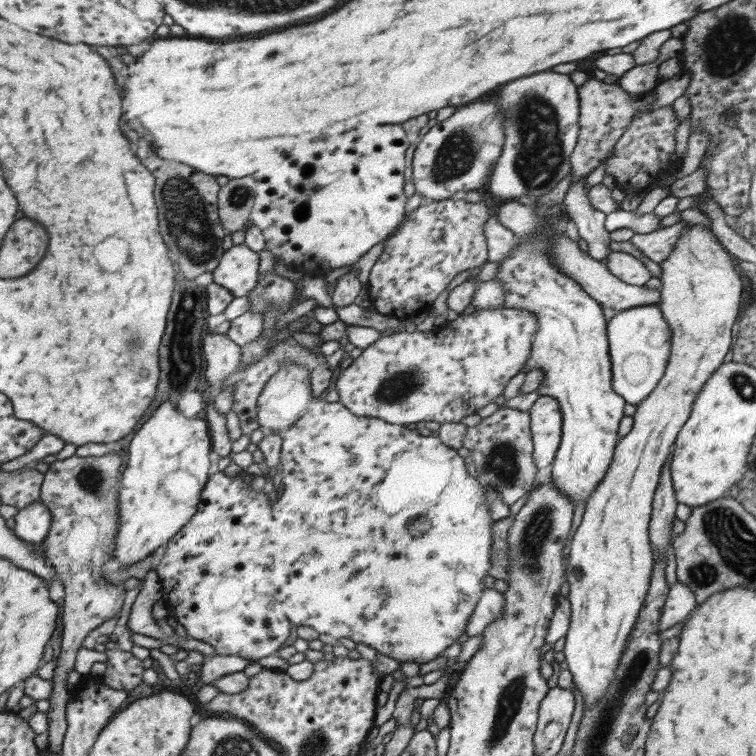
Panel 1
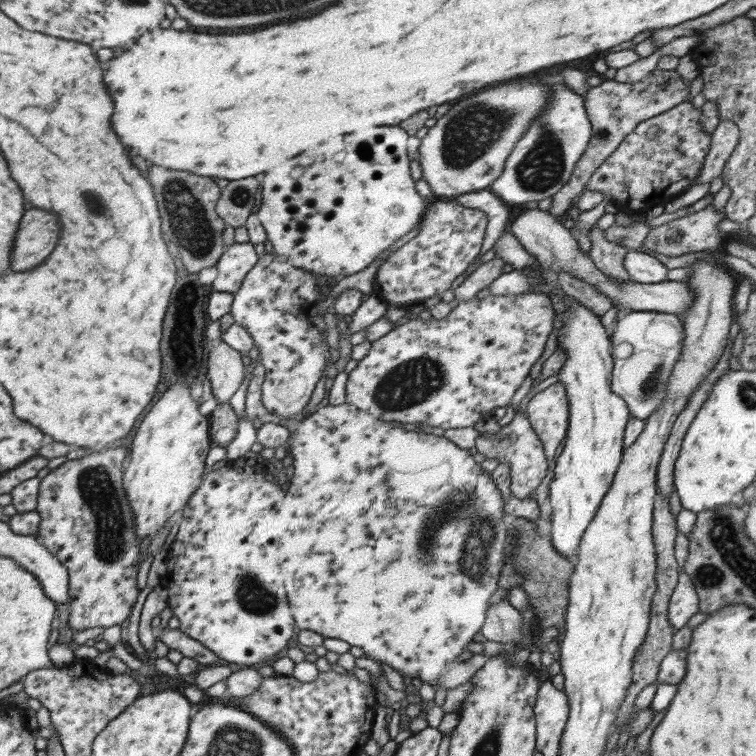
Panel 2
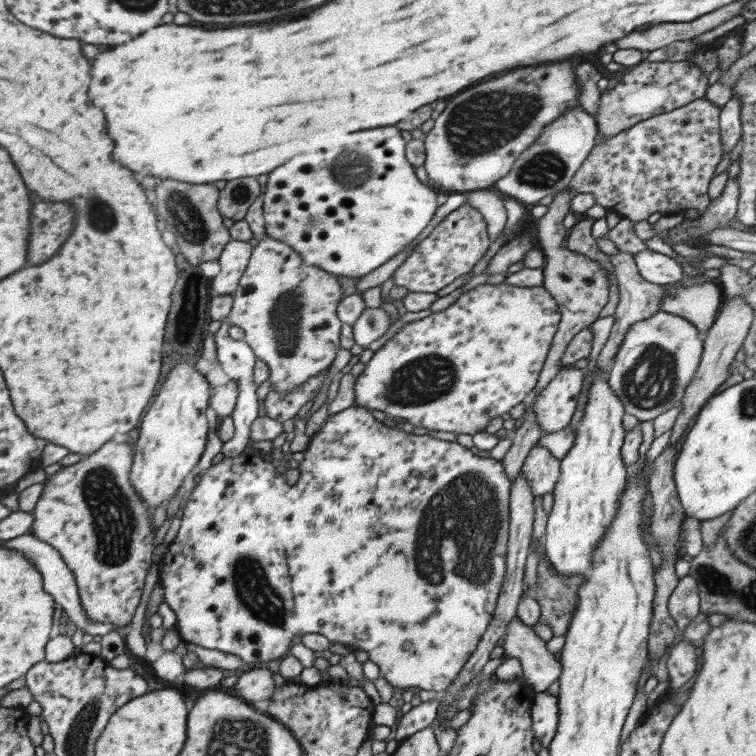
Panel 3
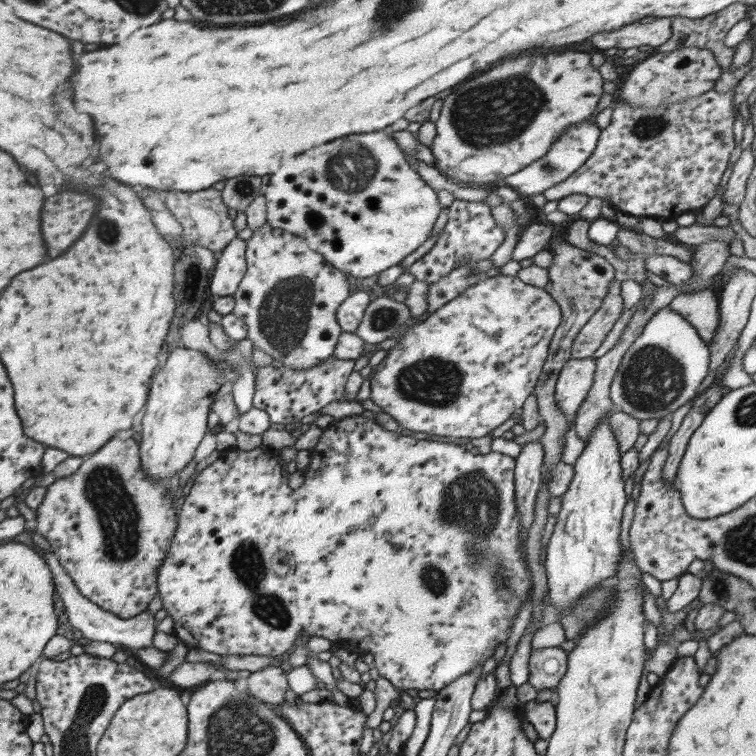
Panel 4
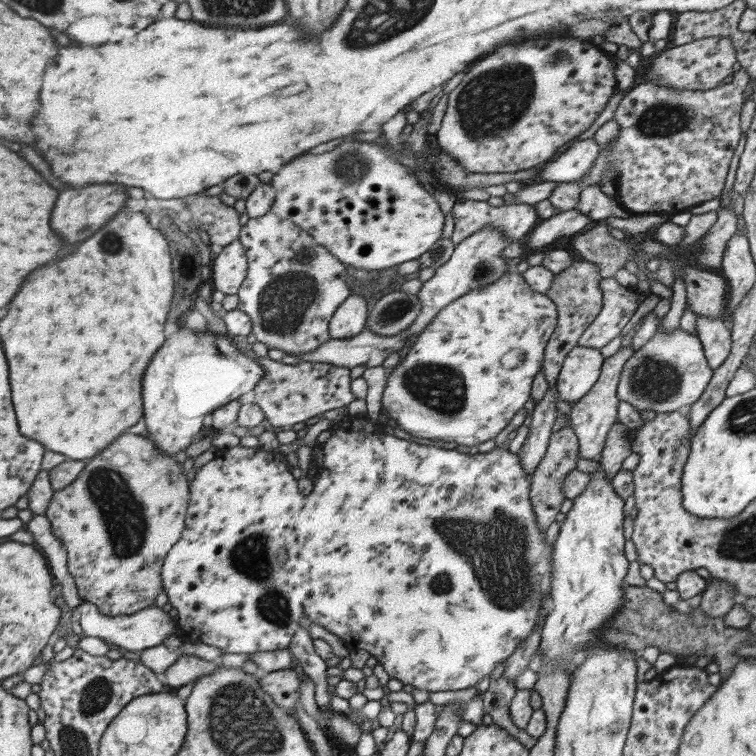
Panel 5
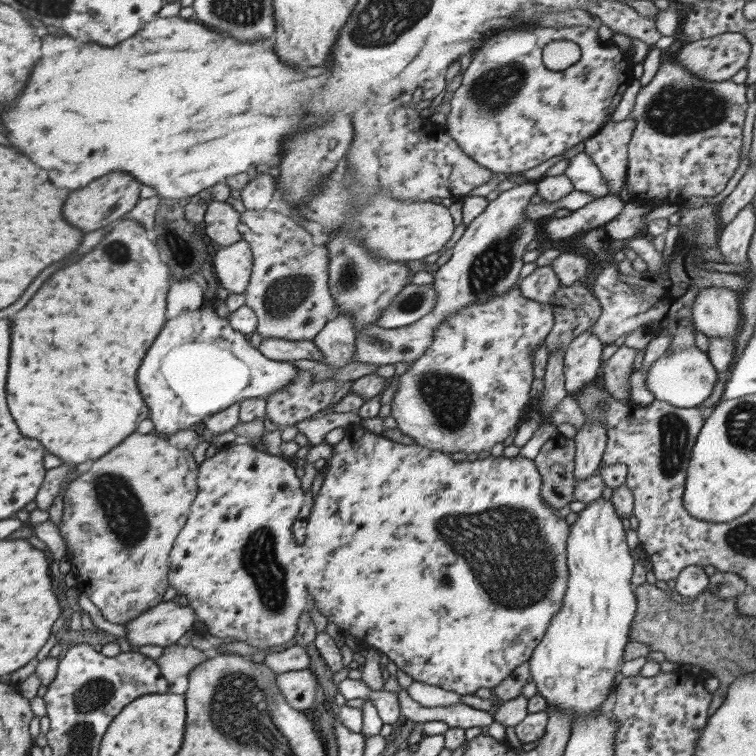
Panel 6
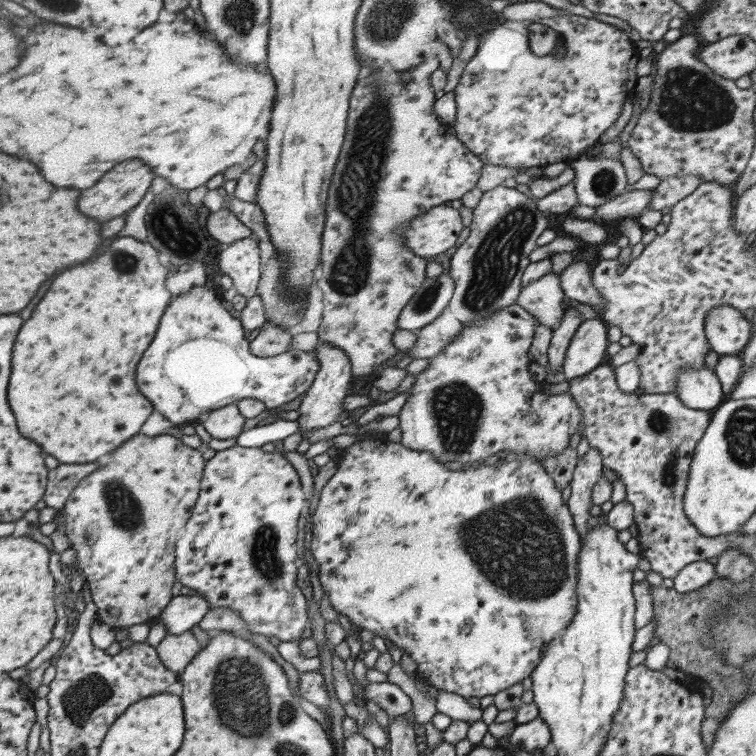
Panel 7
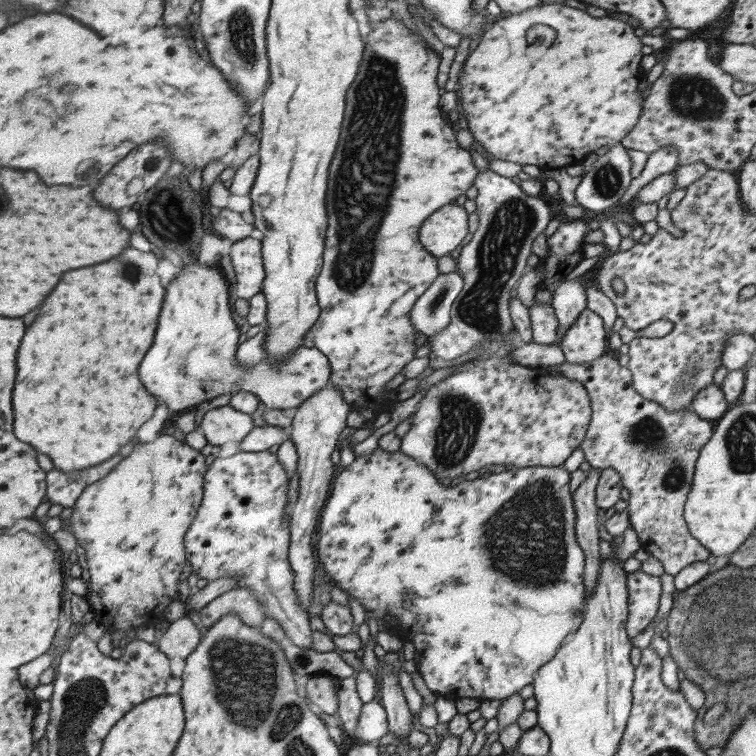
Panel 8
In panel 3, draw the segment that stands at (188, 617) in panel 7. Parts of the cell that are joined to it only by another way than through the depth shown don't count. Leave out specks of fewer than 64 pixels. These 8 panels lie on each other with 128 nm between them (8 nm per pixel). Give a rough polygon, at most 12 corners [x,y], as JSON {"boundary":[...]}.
{"boundary":[[26,533],[1,541],[38,569],[46,592],[92,636],[124,626],[94,622],[75,576],[51,544]]}

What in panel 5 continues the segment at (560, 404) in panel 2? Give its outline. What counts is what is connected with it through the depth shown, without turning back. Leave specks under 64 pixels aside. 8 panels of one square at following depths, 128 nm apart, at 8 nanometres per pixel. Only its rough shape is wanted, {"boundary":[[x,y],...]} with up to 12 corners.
{"boundary":[[575,346],[557,379],[559,398],[578,402],[598,381],[598,348]]}

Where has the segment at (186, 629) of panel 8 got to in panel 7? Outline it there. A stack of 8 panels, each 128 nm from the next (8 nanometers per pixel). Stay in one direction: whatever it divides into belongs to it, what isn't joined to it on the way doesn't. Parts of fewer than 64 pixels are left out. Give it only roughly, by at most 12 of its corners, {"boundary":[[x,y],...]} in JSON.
{"boundary":[[187,630],[165,634],[161,663],[181,674],[203,647]]}

